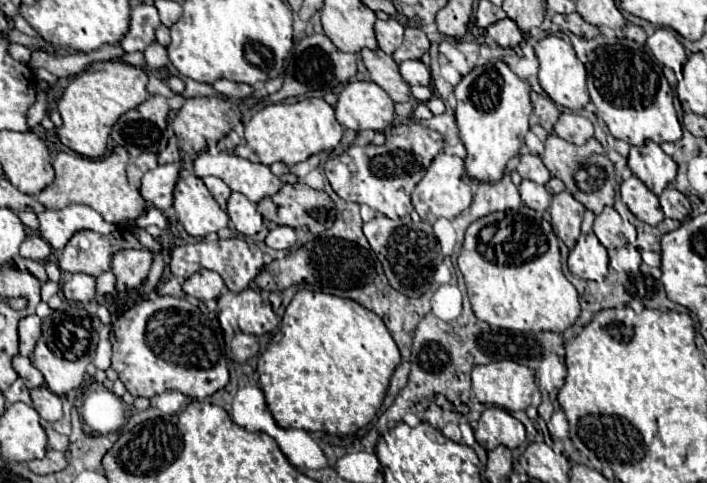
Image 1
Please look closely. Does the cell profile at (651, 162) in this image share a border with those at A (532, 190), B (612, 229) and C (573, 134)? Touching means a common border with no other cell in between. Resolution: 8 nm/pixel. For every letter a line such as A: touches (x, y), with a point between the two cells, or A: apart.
A: apart
B: apart
C: apart

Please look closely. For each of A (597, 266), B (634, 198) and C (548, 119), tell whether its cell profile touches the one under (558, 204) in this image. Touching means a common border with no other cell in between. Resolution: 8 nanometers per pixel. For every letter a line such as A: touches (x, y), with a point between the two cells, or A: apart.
A: touches (576, 241)
B: apart
C: apart

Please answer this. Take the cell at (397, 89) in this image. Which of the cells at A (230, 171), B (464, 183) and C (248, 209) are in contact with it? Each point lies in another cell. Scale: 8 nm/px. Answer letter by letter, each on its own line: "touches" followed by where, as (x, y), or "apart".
A: apart
B: apart
C: apart

